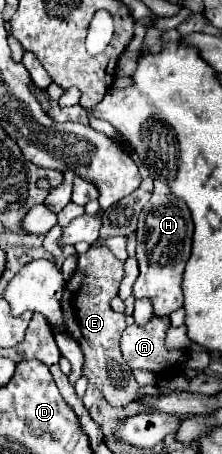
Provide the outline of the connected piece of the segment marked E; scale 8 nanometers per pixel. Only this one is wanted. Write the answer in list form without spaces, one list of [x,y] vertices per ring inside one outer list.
[[[91,246],[85,254],[79,256],[77,270],[71,280],[65,284],[65,294],[61,300],[65,314],[65,332],[69,332],[81,346],[85,354],[83,374],[93,386],[101,390],[105,400],[113,408],[123,408],[131,402],[143,400],[145,396],[157,398],[157,386],[139,386],[133,378],[131,368],[123,362],[119,338],[125,330],[125,316],[111,310],[109,300],[117,296],[119,282],[123,278],[123,262],[117,260],[105,246]]]

